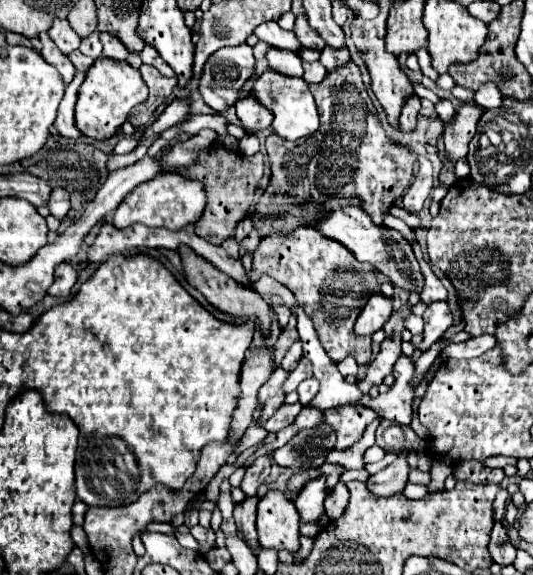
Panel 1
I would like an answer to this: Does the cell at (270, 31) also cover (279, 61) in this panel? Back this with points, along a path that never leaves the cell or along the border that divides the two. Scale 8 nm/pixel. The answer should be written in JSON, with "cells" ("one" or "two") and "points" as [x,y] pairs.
{"cells":"two","points":[[270,47],[275,47],[281,50],[299,53]]}

